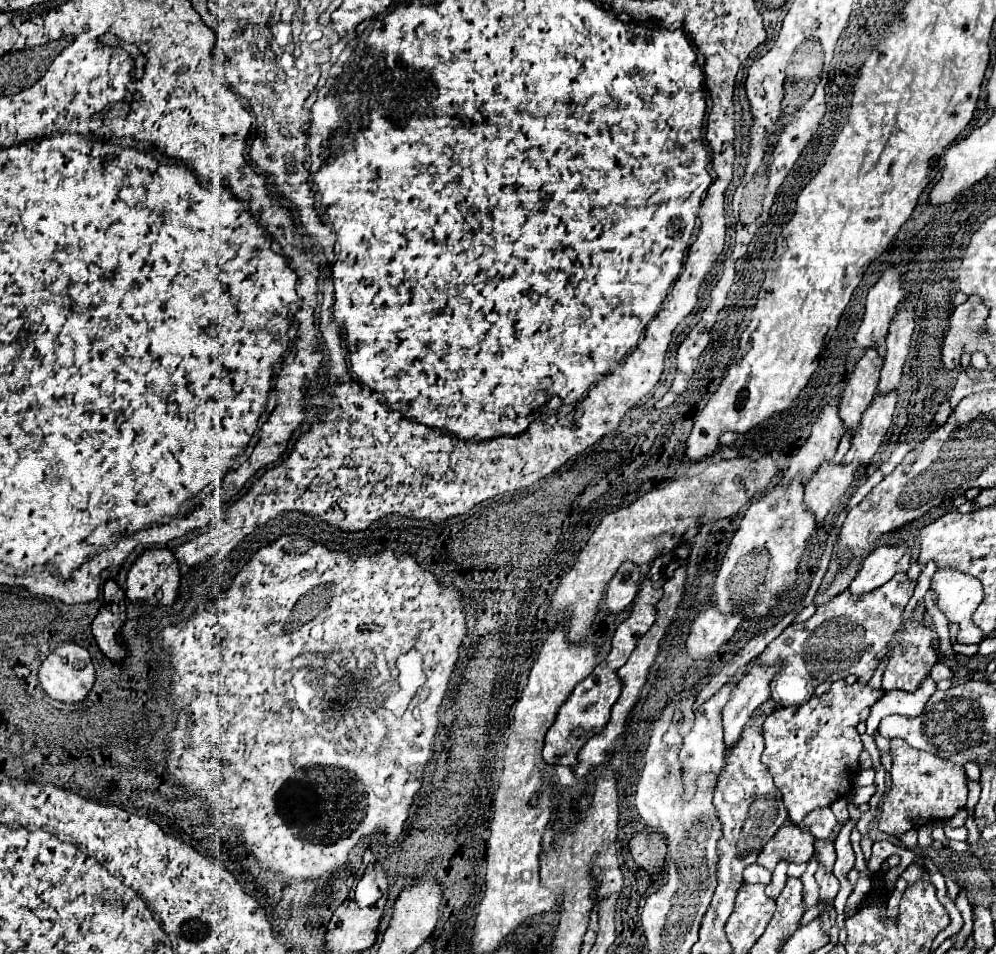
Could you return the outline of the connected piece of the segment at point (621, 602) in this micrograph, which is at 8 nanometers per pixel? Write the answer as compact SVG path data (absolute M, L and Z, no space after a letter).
M623 563L607 585L607 591L605 591L607 609L613 613L627 609L637 595L639 581L641 581L639 567L633 563Z

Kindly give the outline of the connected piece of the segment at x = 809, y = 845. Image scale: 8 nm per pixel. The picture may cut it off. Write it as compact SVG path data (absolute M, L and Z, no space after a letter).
M789 823L783 825L773 839L763 847L757 863L761 863L767 869L775 869L775 865L785 859L791 863L803 863L813 857L813 835L807 831L801 831L801 827Z

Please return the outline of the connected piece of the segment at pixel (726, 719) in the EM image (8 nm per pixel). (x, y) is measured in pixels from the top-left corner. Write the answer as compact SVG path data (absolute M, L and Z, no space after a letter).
M753 667L739 683L731 695L731 701L723 709L723 727L725 727L725 755L737 745L743 727L755 709L771 699L769 681L777 673L777 667Z

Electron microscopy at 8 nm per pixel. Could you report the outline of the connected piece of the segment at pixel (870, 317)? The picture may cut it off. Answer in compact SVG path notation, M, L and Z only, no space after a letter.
M887 269L867 293L863 323L855 335L855 341L861 349L877 347L879 355L885 357L885 335L893 317L897 315L899 297L903 297L899 271Z

